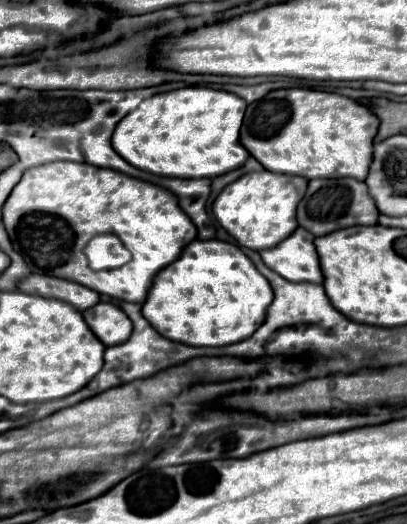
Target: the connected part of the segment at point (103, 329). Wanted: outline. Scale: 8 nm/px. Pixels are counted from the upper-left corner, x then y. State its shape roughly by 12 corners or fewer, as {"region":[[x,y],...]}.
{"region":[[97,303],[83,317],[107,347],[127,341],[131,319],[113,303]]}

